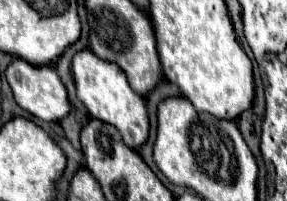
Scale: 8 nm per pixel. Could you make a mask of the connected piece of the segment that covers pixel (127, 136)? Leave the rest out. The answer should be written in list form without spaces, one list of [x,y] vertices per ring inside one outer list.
[[[89,48],[73,56],[71,72],[77,86],[77,98],[87,106],[89,114],[101,122],[113,124],[121,132],[123,142],[129,148],[139,150],[149,136],[149,114],[147,114],[145,98],[131,90],[125,72],[117,64],[97,58]]]

